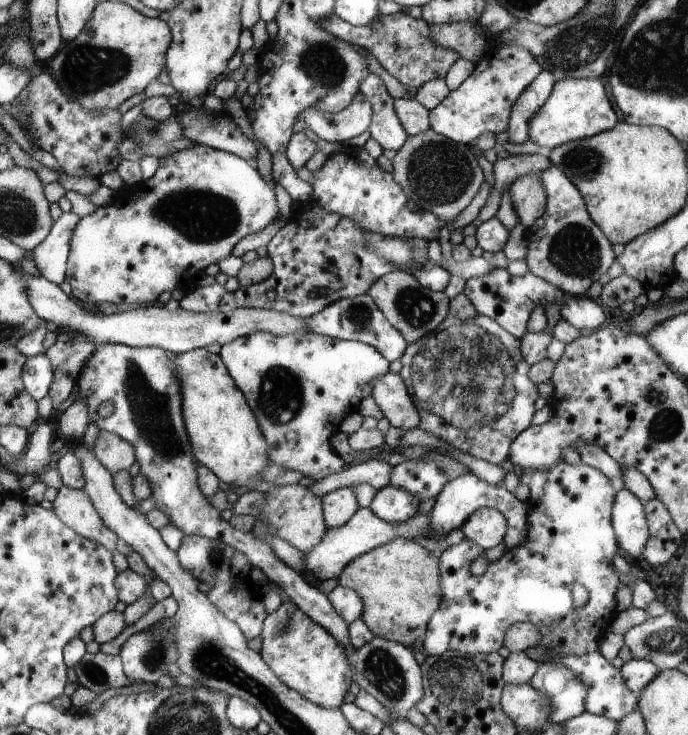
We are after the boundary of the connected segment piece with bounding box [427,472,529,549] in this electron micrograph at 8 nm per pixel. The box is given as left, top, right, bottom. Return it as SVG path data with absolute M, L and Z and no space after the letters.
M473 473L461 475L459 478L449 481L441 494L436 498L432 505L429 505L429 533L428 537L433 537L436 542L445 540L452 531L462 528L470 517L481 507L498 508L499 512L506 514L507 536L502 543L502 548L518 548L527 540L529 534L528 527L528 508L526 502L520 502L515 494L511 494L504 485L498 487L487 484Z

